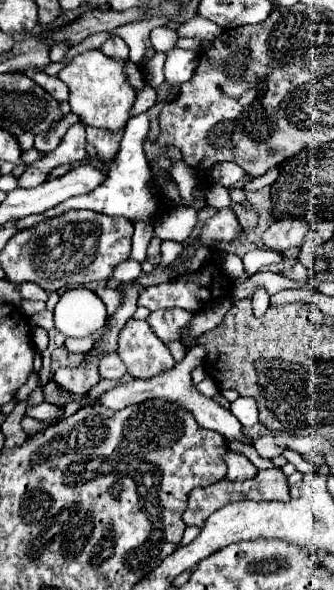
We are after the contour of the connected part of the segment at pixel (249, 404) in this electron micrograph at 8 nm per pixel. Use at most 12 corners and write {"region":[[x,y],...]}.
{"region":[[239,397],[229,409],[243,427],[259,423],[257,403]]}

